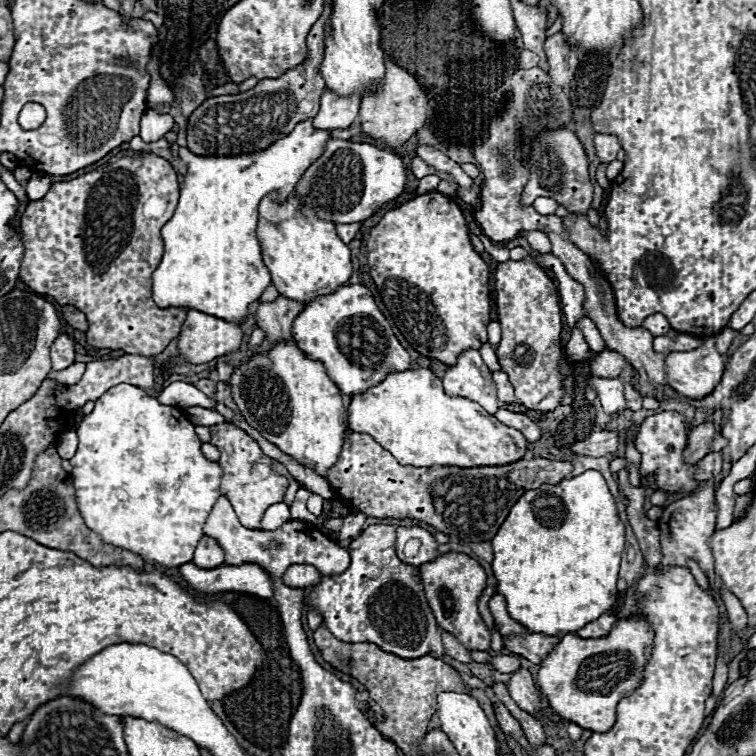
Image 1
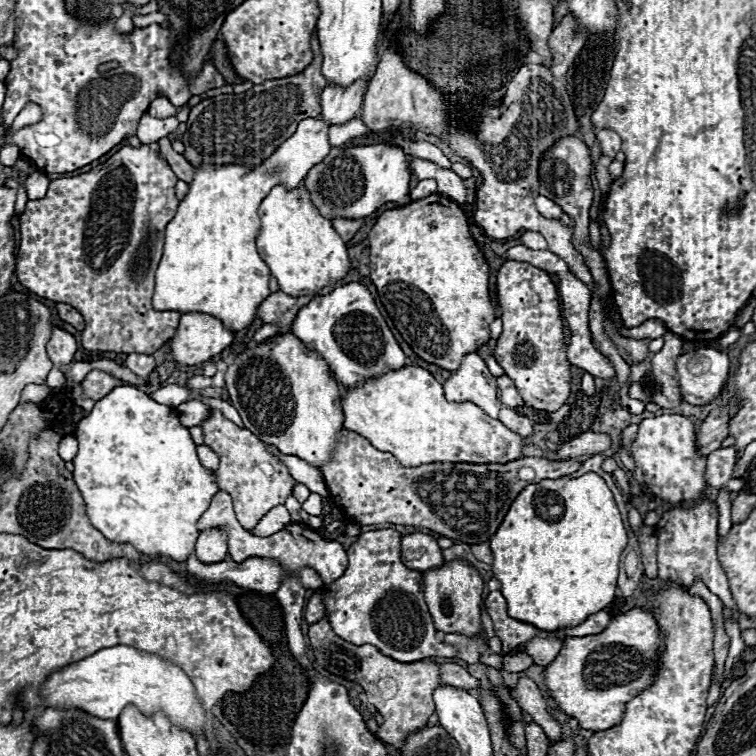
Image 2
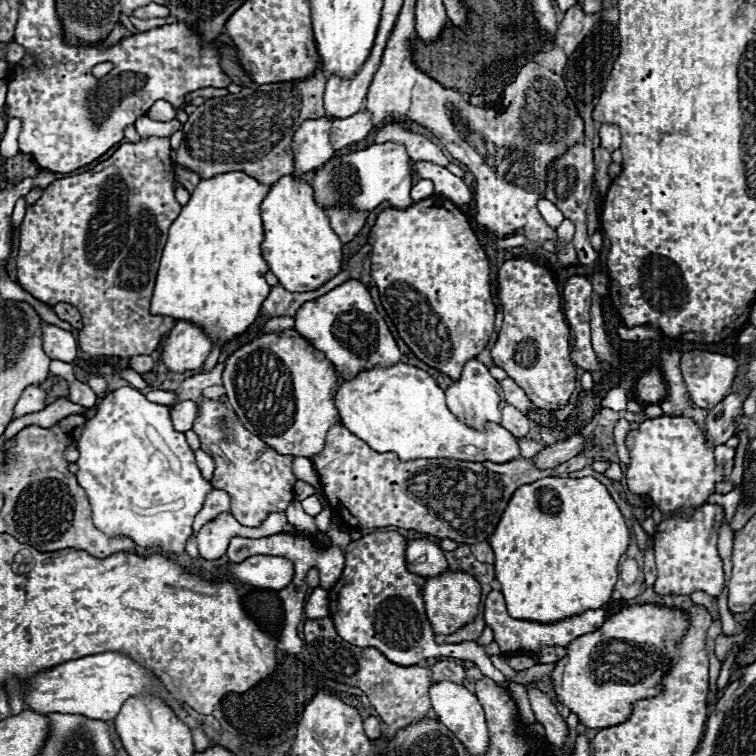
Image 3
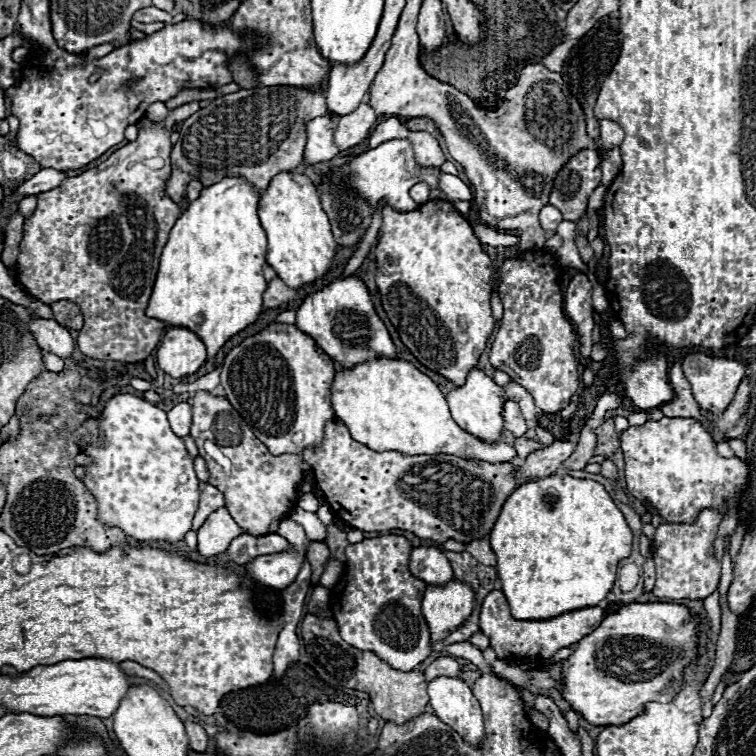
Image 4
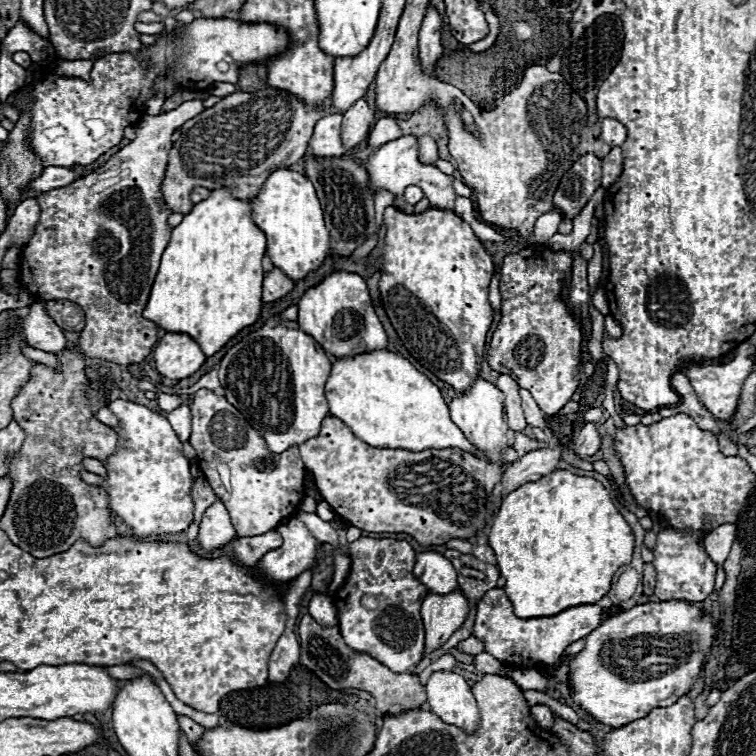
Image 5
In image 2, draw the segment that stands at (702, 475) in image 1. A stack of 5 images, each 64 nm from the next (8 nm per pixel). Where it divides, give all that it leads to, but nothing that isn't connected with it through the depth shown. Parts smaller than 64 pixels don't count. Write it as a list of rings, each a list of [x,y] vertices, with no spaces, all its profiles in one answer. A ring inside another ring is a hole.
[[[714,450],[708,456],[708,466],[706,466],[706,478],[708,484],[716,490],[724,488],[724,482],[732,478],[732,466],[734,466],[734,456],[736,450]]]

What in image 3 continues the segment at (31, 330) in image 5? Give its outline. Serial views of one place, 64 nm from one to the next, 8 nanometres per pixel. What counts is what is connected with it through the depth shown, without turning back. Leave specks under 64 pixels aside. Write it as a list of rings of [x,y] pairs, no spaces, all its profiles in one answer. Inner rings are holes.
[[[42,324],[42,348],[50,358],[62,360],[62,362],[72,362],[76,358],[76,338],[68,332],[62,330],[54,324]]]

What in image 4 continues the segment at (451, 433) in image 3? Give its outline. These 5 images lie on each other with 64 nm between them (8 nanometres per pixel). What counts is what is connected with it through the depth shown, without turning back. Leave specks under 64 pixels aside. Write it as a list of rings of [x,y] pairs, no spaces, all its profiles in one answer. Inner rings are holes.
[[[380,356],[354,368],[340,366],[330,386],[330,402],[336,418],[348,426],[352,438],[376,452],[396,450],[408,456],[444,452],[460,458],[486,460],[492,464],[510,462],[516,458],[514,446],[506,444],[504,436],[492,446],[464,432],[452,420],[446,398],[432,378],[400,358]]]

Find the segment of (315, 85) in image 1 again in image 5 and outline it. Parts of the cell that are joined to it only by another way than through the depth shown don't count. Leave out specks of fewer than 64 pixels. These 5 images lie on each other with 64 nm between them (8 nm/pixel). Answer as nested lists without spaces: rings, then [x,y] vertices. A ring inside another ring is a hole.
[[[270,86],[260,92],[252,92],[252,94],[250,92],[234,92],[234,94],[226,96],[224,100],[206,108],[202,114],[198,114],[196,118],[188,120],[182,126],[182,136],[170,148],[166,174],[160,184],[160,192],[162,192],[166,206],[172,212],[190,214],[190,210],[194,208],[194,202],[190,202],[190,194],[192,194],[194,186],[206,186],[208,190],[218,190],[218,188],[226,186],[230,190],[230,194],[234,194],[234,198],[254,198],[254,194],[258,194],[262,182],[266,182],[266,178],[274,170],[288,168],[306,154],[308,142],[312,138],[314,122],[318,122],[318,118],[322,118],[322,116],[324,116],[322,110],[310,110],[290,92],[270,88]]]

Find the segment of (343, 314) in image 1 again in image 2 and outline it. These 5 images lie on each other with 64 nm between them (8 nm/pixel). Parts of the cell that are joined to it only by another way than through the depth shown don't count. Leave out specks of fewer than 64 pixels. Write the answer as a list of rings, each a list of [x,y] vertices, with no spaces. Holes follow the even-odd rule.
[[[358,282],[344,284],[326,296],[316,296],[310,300],[292,322],[292,332],[304,342],[306,348],[322,354],[336,380],[348,390],[372,376],[402,368],[406,360],[384,316],[376,308],[372,294]]]

